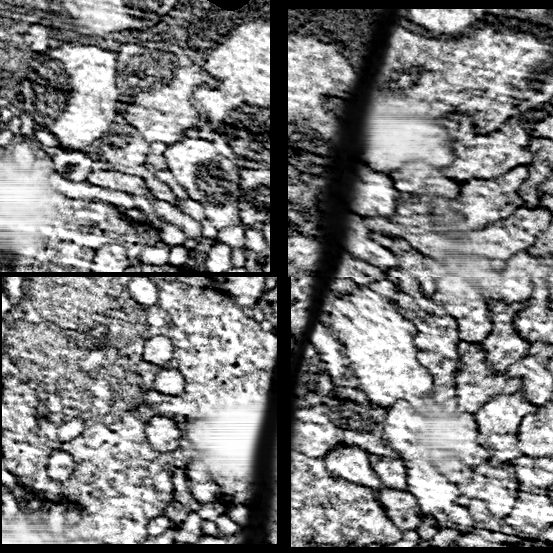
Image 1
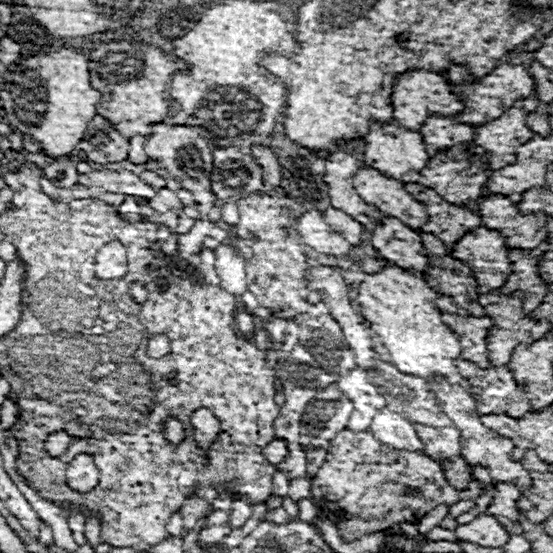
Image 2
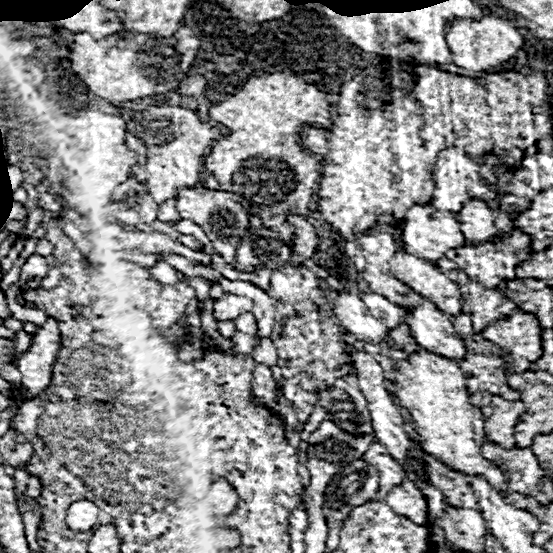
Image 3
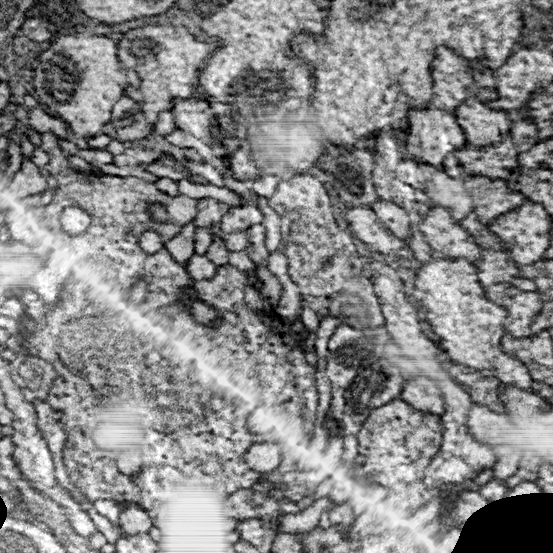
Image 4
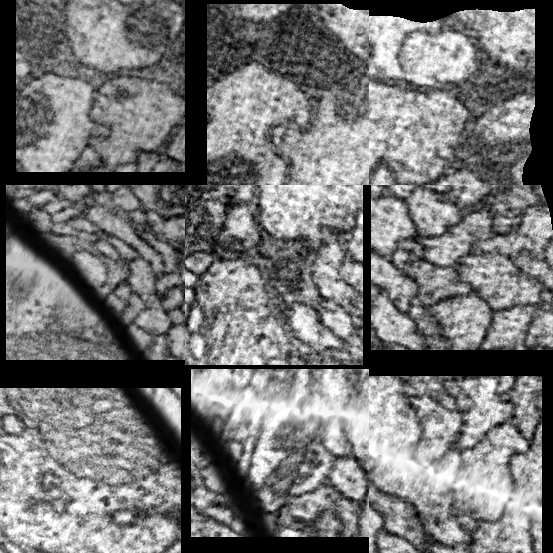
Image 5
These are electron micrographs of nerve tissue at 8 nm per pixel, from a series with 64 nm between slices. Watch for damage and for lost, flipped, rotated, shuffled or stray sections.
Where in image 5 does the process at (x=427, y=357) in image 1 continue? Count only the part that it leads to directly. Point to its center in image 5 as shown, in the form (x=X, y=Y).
(x=441, y=429)

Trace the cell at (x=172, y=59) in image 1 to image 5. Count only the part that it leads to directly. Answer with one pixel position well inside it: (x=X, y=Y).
(x=143, y=115)

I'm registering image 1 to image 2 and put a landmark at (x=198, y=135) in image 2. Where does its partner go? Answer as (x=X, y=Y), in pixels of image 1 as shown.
(x=219, y=152)

